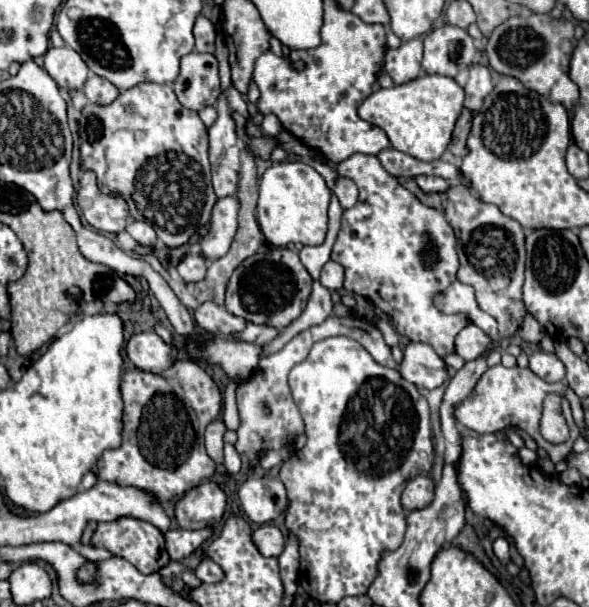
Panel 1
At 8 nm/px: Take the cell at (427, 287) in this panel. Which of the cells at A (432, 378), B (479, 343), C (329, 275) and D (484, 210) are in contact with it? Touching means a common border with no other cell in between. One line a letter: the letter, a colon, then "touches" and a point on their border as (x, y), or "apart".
A: touches (428, 344)
B: touches (457, 334)
C: touches (343, 269)
D: touches (456, 243)

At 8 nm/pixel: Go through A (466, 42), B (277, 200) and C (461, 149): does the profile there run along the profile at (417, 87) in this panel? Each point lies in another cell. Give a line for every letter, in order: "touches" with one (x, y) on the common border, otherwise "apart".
A: touches (440, 74)
B: apart
C: touches (453, 128)

